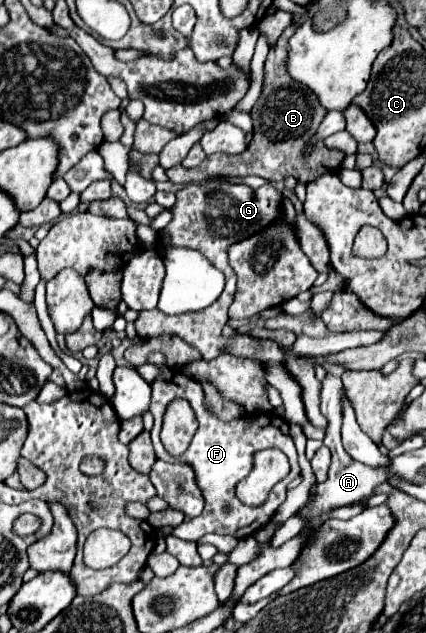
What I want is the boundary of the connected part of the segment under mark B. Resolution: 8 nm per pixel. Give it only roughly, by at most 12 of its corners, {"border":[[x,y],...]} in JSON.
{"border":[[288,27],[264,65],[248,149],[166,169],[172,183],[258,175],[308,185],[342,169],[316,145],[326,111],[286,73]]}

